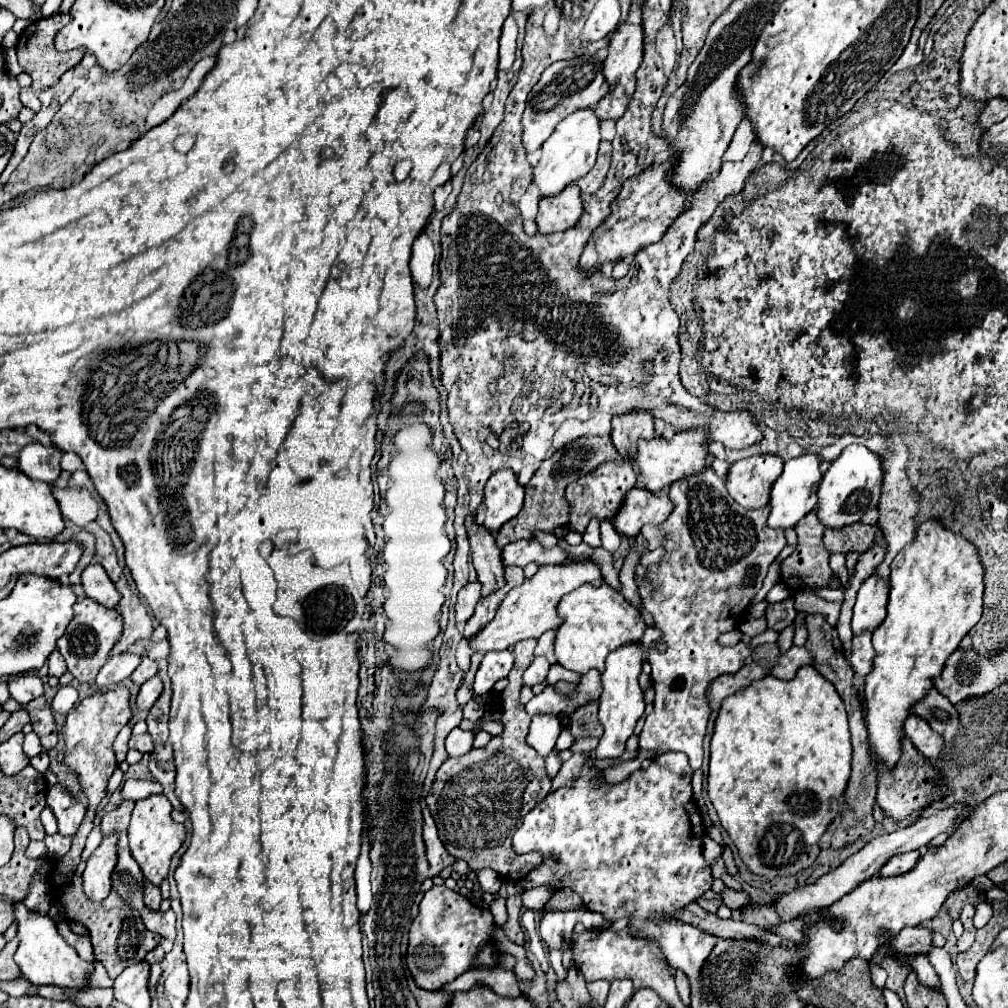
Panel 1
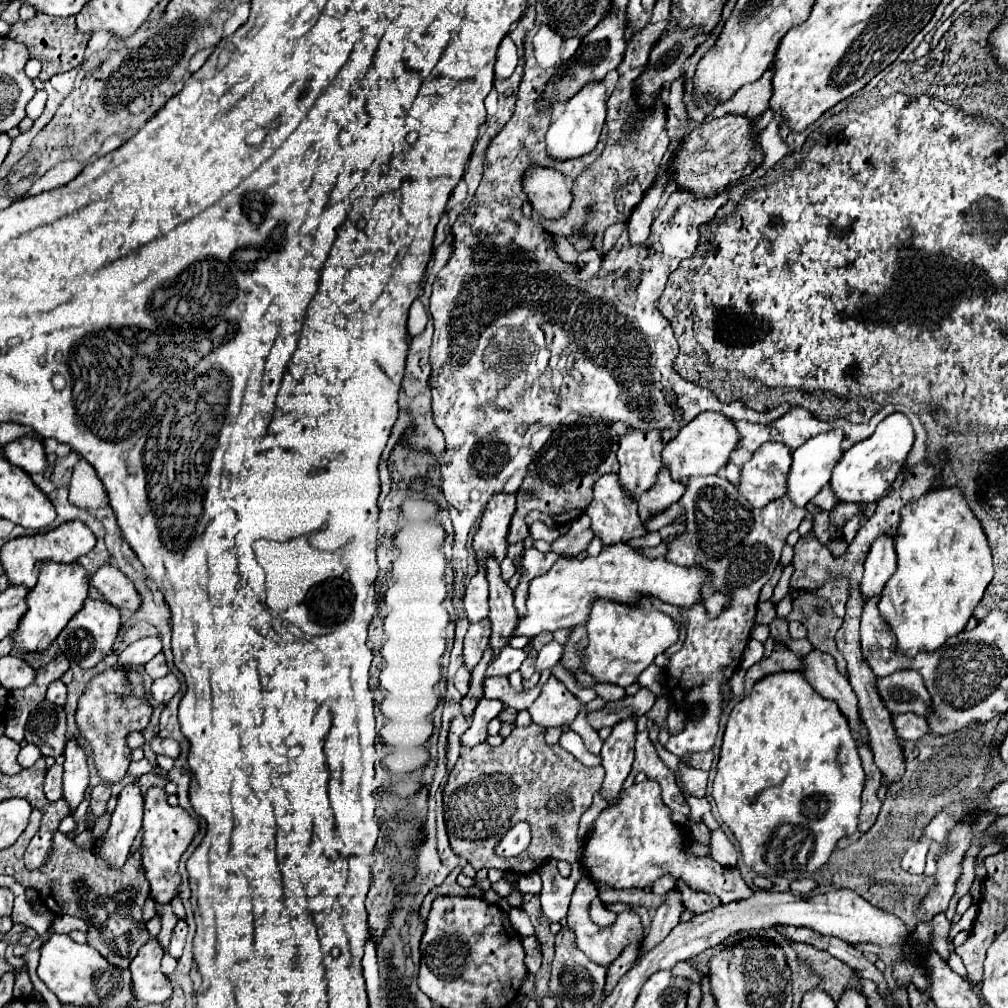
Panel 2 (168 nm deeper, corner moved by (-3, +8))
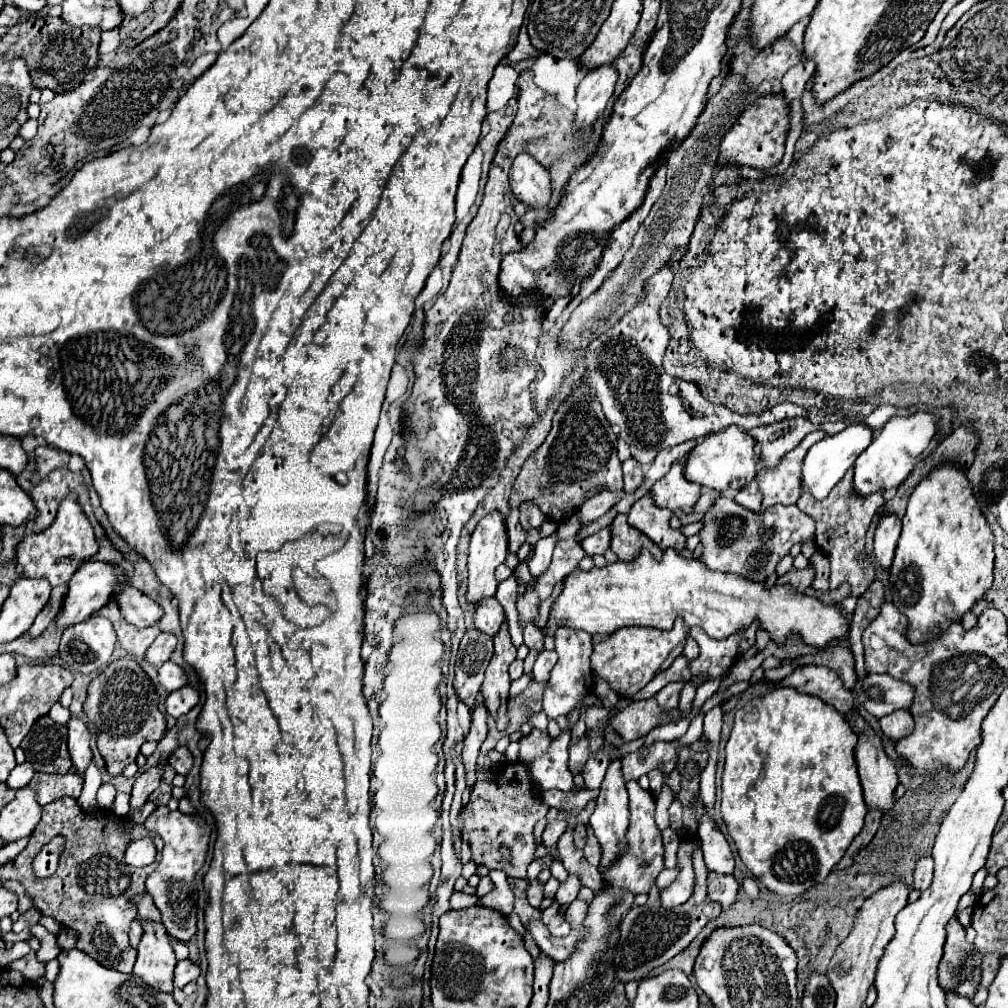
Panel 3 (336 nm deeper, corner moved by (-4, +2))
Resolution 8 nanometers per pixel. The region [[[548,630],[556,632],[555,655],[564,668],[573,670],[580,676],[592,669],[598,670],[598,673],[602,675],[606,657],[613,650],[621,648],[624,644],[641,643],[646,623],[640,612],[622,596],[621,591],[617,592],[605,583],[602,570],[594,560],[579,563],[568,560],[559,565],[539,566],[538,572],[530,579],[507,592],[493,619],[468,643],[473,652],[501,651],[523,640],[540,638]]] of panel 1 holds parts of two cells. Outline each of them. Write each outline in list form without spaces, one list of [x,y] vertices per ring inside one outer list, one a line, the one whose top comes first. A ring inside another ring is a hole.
[[[568,560],[559,565],[539,566],[538,572],[530,579],[507,592],[493,619],[468,642],[469,648],[472,648],[473,652],[483,653],[506,650],[523,640],[540,638],[548,630],[558,630],[563,623],[557,609],[560,601],[566,594],[586,583],[596,587],[605,583],[602,570],[594,560],[579,563]]]
[[[608,583],[600,587],[584,584],[566,594],[559,603],[558,614],[563,623],[556,630],[555,655],[558,662],[580,676],[589,670],[598,670],[602,675],[606,657],[628,643],[641,643],[646,623],[640,612],[634,608],[621,591],[617,592]]]

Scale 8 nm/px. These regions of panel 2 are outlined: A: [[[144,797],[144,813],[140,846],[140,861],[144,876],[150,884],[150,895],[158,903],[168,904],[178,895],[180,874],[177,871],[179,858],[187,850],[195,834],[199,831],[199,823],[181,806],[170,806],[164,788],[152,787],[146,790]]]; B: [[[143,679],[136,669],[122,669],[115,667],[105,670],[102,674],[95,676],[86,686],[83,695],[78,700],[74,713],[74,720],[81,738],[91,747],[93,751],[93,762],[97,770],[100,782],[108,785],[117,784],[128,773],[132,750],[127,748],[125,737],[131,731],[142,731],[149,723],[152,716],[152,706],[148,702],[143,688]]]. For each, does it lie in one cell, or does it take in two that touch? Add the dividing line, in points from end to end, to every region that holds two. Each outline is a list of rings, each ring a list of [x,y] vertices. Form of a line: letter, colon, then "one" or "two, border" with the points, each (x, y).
A: one
B: one

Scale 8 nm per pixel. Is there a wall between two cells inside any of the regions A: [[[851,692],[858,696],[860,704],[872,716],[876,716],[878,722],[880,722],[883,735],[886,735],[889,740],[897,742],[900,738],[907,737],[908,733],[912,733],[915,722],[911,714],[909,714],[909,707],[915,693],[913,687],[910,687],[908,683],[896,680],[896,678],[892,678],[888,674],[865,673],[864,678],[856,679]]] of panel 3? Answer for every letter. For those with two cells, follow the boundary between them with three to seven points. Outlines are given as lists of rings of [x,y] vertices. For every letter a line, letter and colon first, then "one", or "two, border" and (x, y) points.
A: two, border (908, 710), (896, 709), (882, 715), (878, 719)

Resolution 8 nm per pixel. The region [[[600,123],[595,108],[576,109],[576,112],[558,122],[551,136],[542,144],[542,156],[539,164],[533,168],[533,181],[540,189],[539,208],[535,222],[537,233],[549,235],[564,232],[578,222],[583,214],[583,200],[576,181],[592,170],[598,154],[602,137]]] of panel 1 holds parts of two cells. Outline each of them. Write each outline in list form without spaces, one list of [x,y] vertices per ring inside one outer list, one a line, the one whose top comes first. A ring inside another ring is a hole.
[[[595,108],[576,109],[576,112],[558,122],[551,136],[542,144],[541,160],[533,168],[533,181],[540,189],[539,194],[542,198],[559,195],[569,184],[576,183],[592,170],[602,140],[600,123]]]
[[[572,183],[559,195],[540,199],[538,215],[535,218],[537,233],[549,235],[575,226],[583,214],[583,200],[580,195],[580,189]]]

